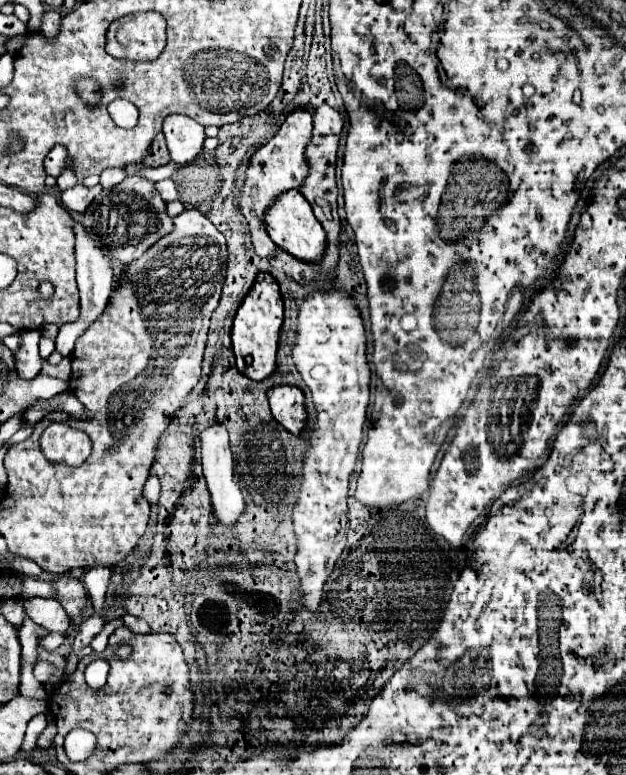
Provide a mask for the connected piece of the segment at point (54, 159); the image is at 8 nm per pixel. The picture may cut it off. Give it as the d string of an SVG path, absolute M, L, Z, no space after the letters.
M54 146L46 156L46 174L58 178L58 174L66 168L66 148Z

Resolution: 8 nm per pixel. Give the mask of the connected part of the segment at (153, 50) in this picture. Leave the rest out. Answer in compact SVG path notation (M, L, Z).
M158 12L128 14L110 24L106 52L126 60L156 60L166 46L166 20Z

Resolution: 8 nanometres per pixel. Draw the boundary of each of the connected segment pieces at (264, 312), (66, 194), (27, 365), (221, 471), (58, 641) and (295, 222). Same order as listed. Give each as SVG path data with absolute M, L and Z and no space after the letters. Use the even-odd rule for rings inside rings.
M258 272L256 282L242 300L232 326L232 348L236 354L236 366L244 376L252 380L264 380L276 370L276 350L282 322L284 314L278 282L274 280L272 274Z
M76 184L74 188L62 192L62 204L68 212L84 212L90 206L90 202L100 194L100 190L102 190L100 184L96 184L94 188Z
M22 330L20 332L20 348L14 352L14 362L18 376L24 380L32 380L40 374L42 370L42 358L38 354L38 340L40 332L38 330Z
M214 420L206 430L200 434L200 444L202 444L202 468L204 468L204 478L208 482L208 490L212 494L212 508L216 518L220 520L222 526L234 528L236 518L244 512L244 496L234 480L234 460L232 452L228 446L228 430L224 424Z
M51 632L45 638L40 639L40 644L42 644L48 651L54 651L63 643L64 639L64 634Z
M288 190L282 192L274 204L266 210L264 214L264 226L270 234L270 238L286 252L290 252L292 256L304 260L304 262L316 262L322 258L324 250L326 250L326 242L324 242L324 230L318 224L316 216L312 214L312 208L308 204L308 200L298 192L298 190Z

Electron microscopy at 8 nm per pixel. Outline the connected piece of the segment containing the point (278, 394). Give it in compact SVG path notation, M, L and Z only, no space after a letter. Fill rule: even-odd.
M276 384L268 390L268 402L272 416L292 434L300 434L306 426L304 394L290 384Z

